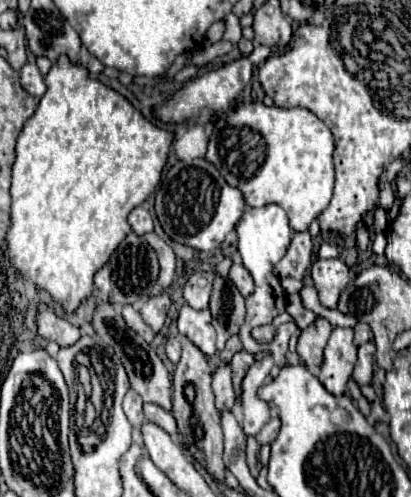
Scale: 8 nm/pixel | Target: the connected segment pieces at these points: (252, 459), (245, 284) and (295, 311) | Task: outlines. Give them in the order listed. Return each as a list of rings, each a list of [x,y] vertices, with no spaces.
[[[248,436],[248,448],[246,448],[246,460],[250,466],[250,472],[254,478],[258,478],[260,466],[258,466],[258,452],[260,452],[260,444],[256,442],[254,436]]]
[[[232,264],[230,268],[230,278],[236,284],[236,288],[240,290],[240,294],[246,298],[250,296],[250,292],[254,292],[254,282],[252,276],[246,272],[246,268],[242,264]]]
[[[290,294],[290,296],[288,296],[288,306],[286,306],[286,310],[288,310],[288,314],[294,318],[294,322],[296,322],[296,326],[298,326],[300,330],[308,328],[308,326],[318,318],[314,312],[310,312],[310,310],[306,310],[306,308],[302,306],[300,294]]]

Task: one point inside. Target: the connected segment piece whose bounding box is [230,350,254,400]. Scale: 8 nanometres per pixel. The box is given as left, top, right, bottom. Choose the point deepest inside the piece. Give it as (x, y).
(242, 361)

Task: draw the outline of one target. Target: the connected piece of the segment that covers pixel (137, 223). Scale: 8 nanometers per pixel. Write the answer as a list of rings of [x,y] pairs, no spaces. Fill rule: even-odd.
[[[138,206],[138,208],[134,208],[134,210],[130,212],[128,224],[132,226],[132,230],[134,230],[138,236],[144,236],[144,234],[148,234],[148,232],[152,230],[152,218],[150,218],[148,210],[142,208],[142,206]]]

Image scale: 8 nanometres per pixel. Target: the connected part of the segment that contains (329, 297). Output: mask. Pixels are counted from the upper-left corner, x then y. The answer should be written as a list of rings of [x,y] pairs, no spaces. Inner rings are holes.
[[[318,260],[312,264],[312,280],[324,308],[336,308],[340,292],[348,284],[348,266],[340,260]]]

